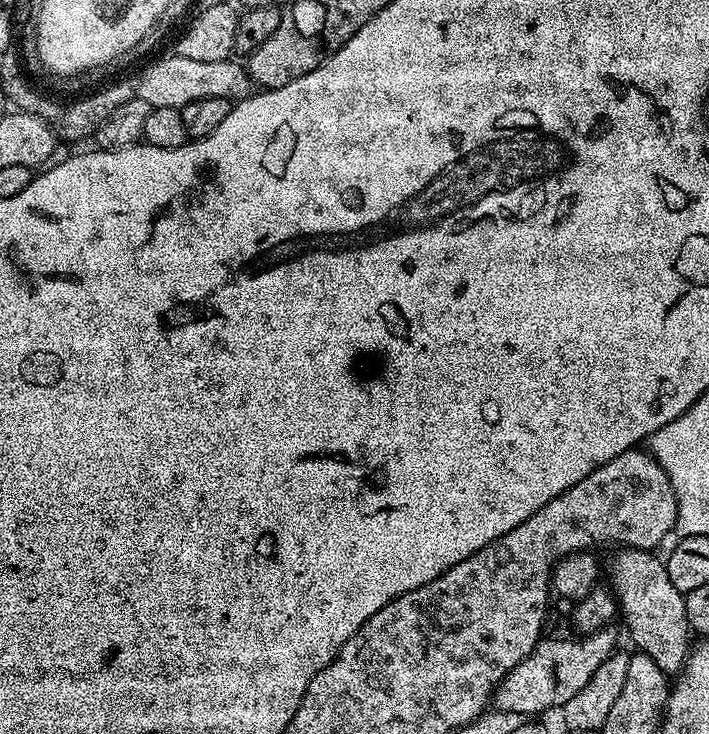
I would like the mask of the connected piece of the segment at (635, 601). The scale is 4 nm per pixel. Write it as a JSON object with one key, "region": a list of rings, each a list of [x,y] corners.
{"region":[[[621,547],[617,552],[620,553],[612,560],[610,587],[616,594],[618,612],[622,620],[624,616],[629,638],[639,651],[654,658],[663,672],[679,673],[690,651],[685,593],[678,591],[674,582],[670,582],[667,563],[661,557],[659,560],[655,551]]]}

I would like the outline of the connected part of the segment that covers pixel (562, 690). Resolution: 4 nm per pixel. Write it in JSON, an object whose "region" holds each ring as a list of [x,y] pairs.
{"region":[[[611,627],[600,628],[596,632],[576,638],[580,640],[541,639],[540,643],[534,646],[532,653],[526,658],[522,658],[522,662],[518,662],[518,666],[514,666],[514,670],[510,670],[510,674],[506,674],[506,678],[496,688],[494,693],[495,711],[536,718],[539,717],[536,716],[539,712],[548,712],[551,708],[563,709],[564,704],[570,702],[570,698],[574,698],[574,694],[578,694],[578,690],[582,690],[582,686],[586,686],[586,682],[590,682],[594,670],[598,670],[598,666],[602,666],[602,662],[606,662],[606,658],[617,651],[618,644],[616,644],[616,636],[612,631]]]}

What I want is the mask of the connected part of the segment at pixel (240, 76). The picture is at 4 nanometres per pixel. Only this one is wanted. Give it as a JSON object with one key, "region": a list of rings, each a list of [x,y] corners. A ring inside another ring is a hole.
{"region":[[[175,54],[154,61],[152,64],[139,69],[137,76],[143,85],[144,99],[155,108],[170,106],[182,109],[198,98],[228,98],[231,100],[244,99],[252,92],[252,83],[247,67],[243,63],[226,59],[222,62],[191,61]],[[150,83],[150,87],[148,87]]]}

